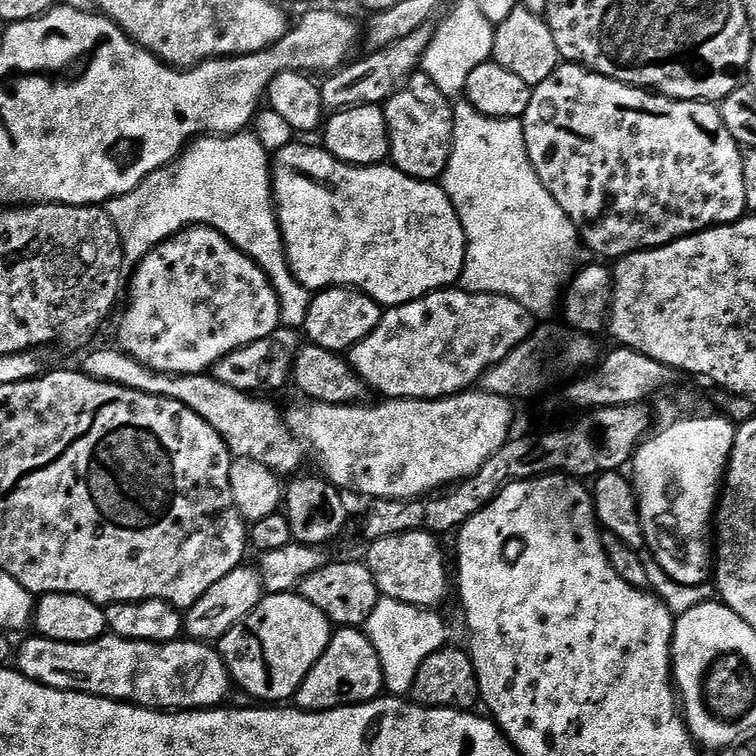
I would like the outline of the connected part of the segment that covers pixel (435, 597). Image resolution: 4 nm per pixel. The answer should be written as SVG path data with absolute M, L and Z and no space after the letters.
M421 530L394 534L390 538L373 540L367 545L366 563L381 597L406 602L415 608L432 610L440 606L436 604L443 602L448 584L450 588L450 570L444 566L436 540L433 533Z

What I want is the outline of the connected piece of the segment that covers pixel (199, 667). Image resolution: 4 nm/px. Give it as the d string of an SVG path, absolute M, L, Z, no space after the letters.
M39 634L32 637L14 652L15 667L26 678L42 686L67 692L85 692L104 700L118 700L137 708L157 710L207 710L223 705L230 689L230 677L219 651L211 643L181 638L165 644L134 642L121 636L105 634L85 644L67 644Z

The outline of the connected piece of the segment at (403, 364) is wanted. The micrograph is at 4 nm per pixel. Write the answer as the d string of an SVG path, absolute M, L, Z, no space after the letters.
M453 286L445 288L438 292L431 292L428 296L423 296L417 300L411 300L408 304L399 304L396 308L389 308L381 315L378 326L367 336L362 338L362 342L358 342L347 353L346 359L351 365L353 371L357 373L368 385L373 393L381 392L381 397L389 400L442 400L445 396L457 396L458 393L471 389L472 384L481 379L488 369L493 368L498 362L502 362L502 358L509 356L513 350L521 344L522 341L528 339L534 331L534 318L526 310L526 306L522 306L518 302L514 302L514 298L509 296L495 296L489 292L466 292L459 287Z

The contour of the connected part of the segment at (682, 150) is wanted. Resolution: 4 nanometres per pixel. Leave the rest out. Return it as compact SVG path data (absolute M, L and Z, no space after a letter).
M571 62L561 63L559 68L546 78L538 87L532 89L530 106L526 106L523 114L524 141L528 151L528 161L534 166L542 186L550 190L554 202L562 206L562 210L574 222L580 232L583 247L600 256L619 258L631 252L643 252L645 248L661 248L671 240L683 236L692 236L695 232L703 232L705 228L715 228L718 224L732 224L745 215L746 186L742 183L742 149L736 139L726 130L726 122L722 122L720 109L715 103L699 100L671 100L669 96L661 96L651 90L633 88L631 84L623 84L617 80L606 78L602 74L592 72Z

